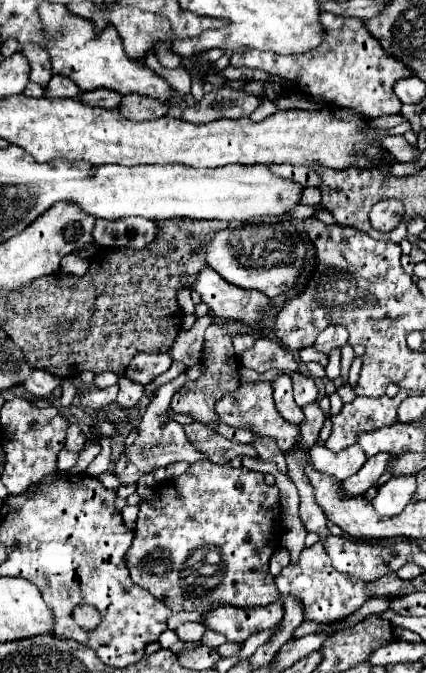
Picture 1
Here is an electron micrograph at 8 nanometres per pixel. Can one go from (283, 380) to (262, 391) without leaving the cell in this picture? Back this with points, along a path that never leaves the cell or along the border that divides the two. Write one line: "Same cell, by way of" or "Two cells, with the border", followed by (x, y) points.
Two cells, with the border (272, 383), (274, 388), (273, 398), (278, 413), (280, 413), (280, 415), (284, 419), (286, 419), (286, 421), (289, 421), (291, 424), (300, 426)

